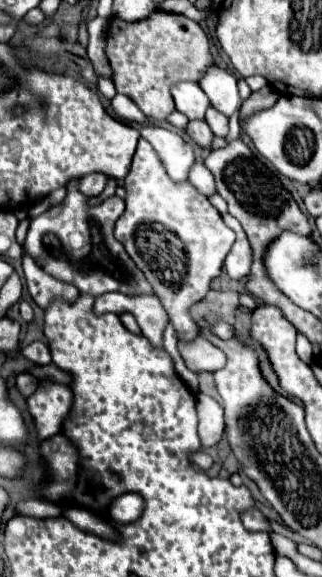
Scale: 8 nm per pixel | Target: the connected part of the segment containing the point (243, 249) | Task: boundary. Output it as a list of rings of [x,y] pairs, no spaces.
[[[223,213],[221,217],[227,223],[227,227],[231,227],[237,233],[237,241],[235,241],[235,245],[231,247],[231,251],[229,251],[227,259],[225,259],[225,269],[227,269],[231,279],[243,279],[243,277],[249,275],[251,261],[253,261],[247,235],[245,235],[243,227],[239,225],[239,221],[235,217],[231,217],[229,213]]]

